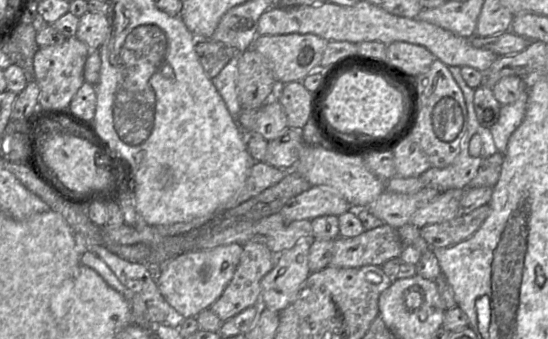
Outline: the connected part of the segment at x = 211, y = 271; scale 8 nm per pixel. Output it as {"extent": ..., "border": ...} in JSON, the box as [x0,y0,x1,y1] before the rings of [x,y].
{"extent":[157,243,242,318],"border":[[[231,243],[210,249],[193,249],[160,265],[157,286],[165,301],[185,318],[209,309],[232,279],[242,253],[242,244]]]}

